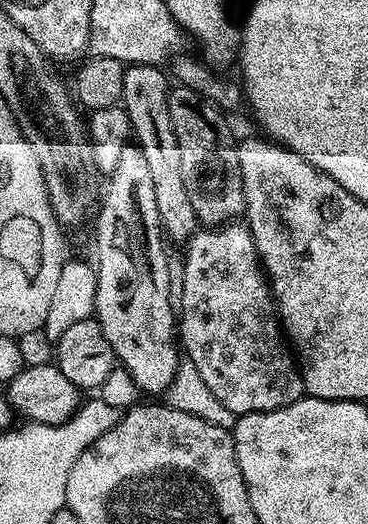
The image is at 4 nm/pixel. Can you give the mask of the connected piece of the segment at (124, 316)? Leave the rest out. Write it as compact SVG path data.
M137 144L126 145L116 169L105 182L96 209L97 217L98 222L94 225L94 249L98 252L98 286L94 317L112 347L117 364L128 370L139 390L143 394L165 394L166 388L173 383L174 376L178 373L180 336L176 324L176 305L175 302L174 305L170 302L170 265L166 262L166 249L162 246L164 234L152 187L152 171L148 171L144 151Z

